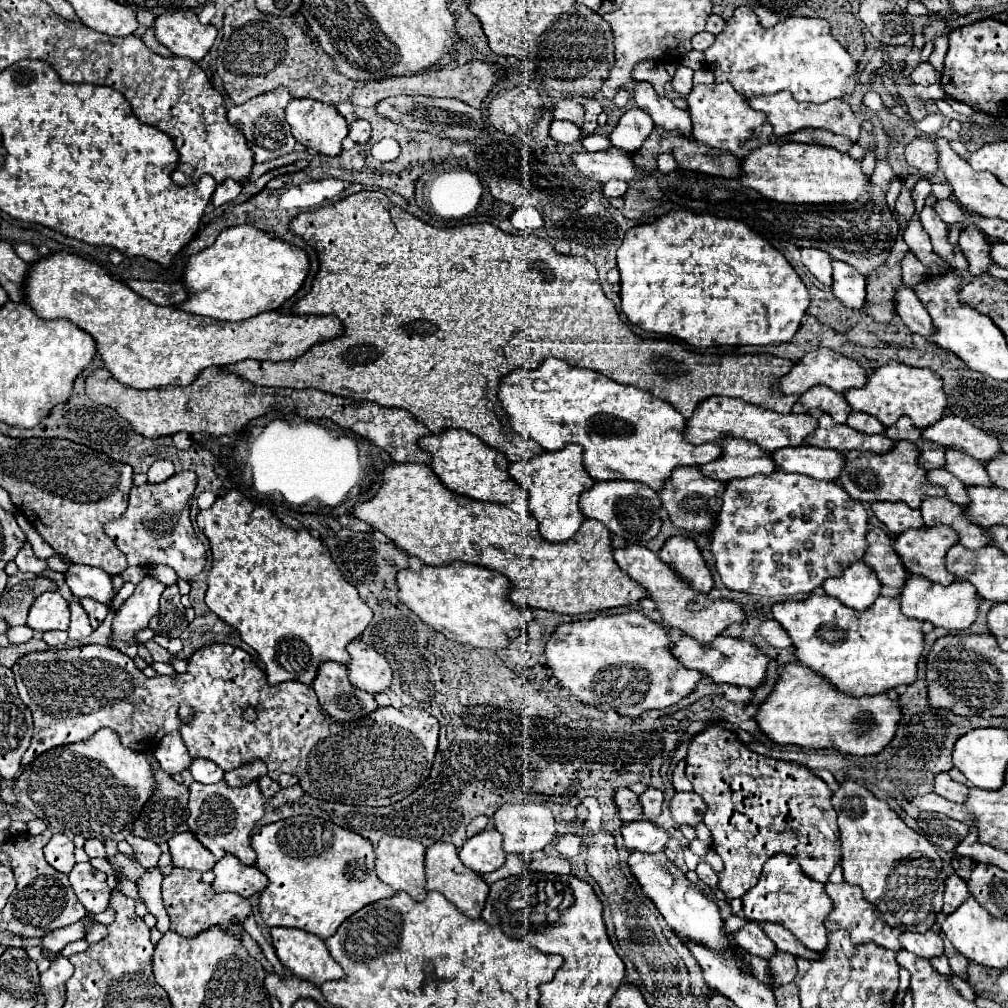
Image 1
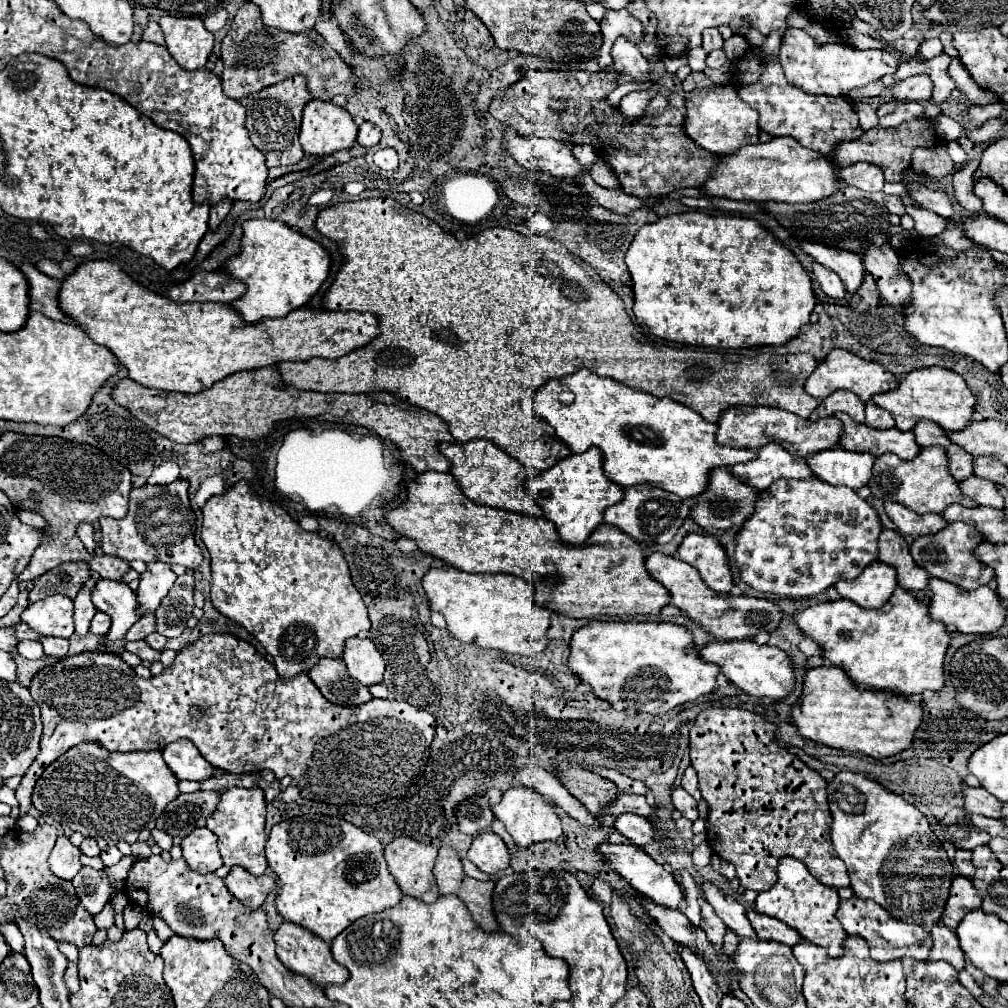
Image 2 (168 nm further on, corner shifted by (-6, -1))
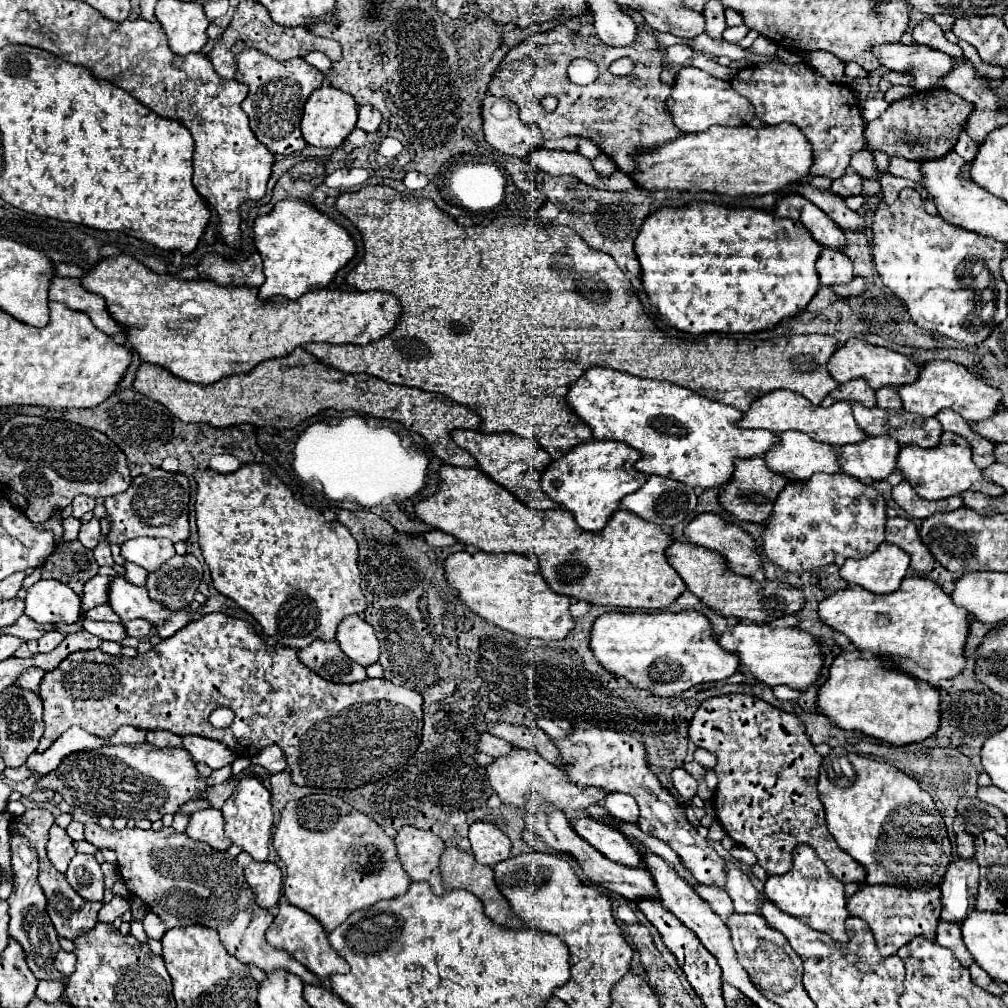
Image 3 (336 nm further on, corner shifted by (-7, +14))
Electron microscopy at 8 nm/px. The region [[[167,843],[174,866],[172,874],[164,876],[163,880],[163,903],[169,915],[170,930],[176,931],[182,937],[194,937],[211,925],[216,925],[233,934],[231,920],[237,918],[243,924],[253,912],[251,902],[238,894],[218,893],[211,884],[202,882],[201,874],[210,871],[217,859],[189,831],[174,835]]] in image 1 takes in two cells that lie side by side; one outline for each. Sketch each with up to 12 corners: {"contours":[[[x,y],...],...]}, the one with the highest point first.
{"contours":[[[189,831],[167,843],[174,868],[203,874],[217,862]],[[201,873],[164,876],[170,930],[194,937],[211,925],[233,934],[248,898],[218,893]]]}

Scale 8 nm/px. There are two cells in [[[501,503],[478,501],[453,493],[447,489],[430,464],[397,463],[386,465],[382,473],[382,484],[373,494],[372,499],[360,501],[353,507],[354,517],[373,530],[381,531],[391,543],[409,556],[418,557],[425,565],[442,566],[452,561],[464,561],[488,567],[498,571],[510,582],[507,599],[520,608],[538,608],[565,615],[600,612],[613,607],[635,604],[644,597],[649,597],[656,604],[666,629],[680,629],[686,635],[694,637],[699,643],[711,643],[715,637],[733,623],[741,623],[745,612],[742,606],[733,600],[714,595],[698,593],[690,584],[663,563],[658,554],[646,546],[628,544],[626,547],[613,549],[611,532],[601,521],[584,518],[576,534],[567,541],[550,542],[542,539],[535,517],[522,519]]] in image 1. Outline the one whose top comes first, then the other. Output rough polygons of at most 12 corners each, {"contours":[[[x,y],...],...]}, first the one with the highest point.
{"contours":[[[386,465],[354,517],[425,565],[498,571],[520,608],[635,604],[611,532],[567,541],[535,517]],[[646,546],[615,548],[666,629],[711,643],[741,623],[738,603],[694,591]]]}

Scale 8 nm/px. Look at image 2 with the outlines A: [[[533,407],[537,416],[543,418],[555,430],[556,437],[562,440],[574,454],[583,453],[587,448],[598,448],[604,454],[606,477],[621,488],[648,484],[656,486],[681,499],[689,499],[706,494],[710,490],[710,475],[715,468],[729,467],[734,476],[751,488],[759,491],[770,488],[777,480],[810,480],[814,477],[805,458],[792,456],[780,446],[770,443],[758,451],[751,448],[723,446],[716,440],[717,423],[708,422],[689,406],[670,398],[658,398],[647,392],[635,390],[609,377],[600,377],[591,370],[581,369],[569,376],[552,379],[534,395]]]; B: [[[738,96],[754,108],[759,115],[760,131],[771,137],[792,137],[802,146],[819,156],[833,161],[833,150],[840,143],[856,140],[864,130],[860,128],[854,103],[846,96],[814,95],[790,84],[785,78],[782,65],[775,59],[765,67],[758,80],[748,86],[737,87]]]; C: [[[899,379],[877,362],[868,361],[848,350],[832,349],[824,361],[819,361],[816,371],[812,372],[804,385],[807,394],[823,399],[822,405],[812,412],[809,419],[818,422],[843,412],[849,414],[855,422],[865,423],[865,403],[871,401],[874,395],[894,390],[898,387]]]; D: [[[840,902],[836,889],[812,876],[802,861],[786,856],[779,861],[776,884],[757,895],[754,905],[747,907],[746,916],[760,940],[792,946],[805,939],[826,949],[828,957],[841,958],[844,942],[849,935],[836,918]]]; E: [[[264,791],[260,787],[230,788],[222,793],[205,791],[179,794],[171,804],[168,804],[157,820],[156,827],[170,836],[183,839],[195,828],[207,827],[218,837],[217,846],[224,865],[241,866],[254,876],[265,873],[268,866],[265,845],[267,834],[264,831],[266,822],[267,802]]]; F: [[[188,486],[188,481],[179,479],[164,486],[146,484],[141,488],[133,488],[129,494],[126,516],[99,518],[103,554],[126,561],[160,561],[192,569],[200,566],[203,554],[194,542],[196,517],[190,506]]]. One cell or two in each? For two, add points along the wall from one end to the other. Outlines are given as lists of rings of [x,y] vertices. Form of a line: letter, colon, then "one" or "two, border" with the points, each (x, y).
A: two, border (757, 451), (758, 455), (749, 462), (740, 462), (729, 467)
B: one
C: two, border (823, 399), (836, 390), (848, 389), (854, 392), (864, 403)
D: two, border (753, 905), (759, 913), (776, 917), (789, 925), (801, 938)
E: two, border (219, 793), (216, 807), (207, 818), (206, 826)
F: one

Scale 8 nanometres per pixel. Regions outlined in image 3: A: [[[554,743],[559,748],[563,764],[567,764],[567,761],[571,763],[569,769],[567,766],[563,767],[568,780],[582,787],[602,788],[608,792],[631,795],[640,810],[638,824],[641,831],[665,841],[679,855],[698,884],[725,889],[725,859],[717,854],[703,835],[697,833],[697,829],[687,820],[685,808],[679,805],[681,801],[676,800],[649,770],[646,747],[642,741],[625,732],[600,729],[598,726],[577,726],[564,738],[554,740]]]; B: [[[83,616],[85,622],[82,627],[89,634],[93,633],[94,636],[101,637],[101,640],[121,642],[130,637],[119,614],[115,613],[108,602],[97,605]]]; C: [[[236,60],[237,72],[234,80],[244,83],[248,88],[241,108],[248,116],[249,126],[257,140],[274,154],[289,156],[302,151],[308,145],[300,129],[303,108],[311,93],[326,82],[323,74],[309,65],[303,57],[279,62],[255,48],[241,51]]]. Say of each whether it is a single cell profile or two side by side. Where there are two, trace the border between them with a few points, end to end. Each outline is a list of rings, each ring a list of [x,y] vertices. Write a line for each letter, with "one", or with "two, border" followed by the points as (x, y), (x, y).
A: one
B: two, border (85, 618), (103, 621), (120, 622)
C: one

